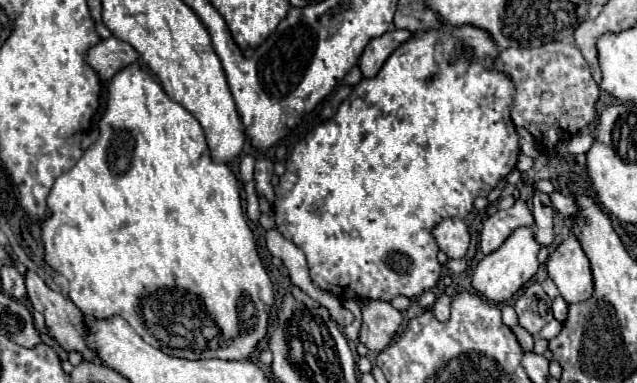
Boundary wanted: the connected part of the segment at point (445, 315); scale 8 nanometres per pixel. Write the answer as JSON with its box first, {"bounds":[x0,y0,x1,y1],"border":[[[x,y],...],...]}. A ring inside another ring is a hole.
{"bounds":[433,293,451,321],"border":[[[443,293],[443,295],[435,301],[433,311],[435,311],[437,319],[441,319],[441,321],[447,321],[447,319],[449,319],[449,303],[451,303],[451,299],[449,299],[447,293]]]}

